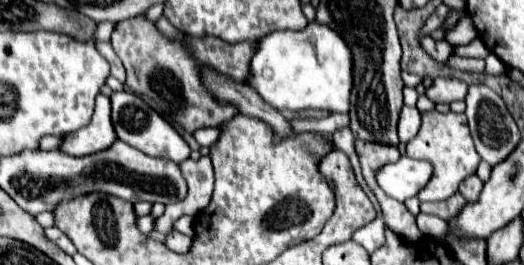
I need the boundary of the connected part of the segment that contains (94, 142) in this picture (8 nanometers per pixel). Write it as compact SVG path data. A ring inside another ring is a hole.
M99 95L91 123L75 133L65 135L61 151L69 155L77 155L77 157L91 155L91 153L103 151L105 147L111 147L115 141L117 141L117 133L113 131L109 97Z

